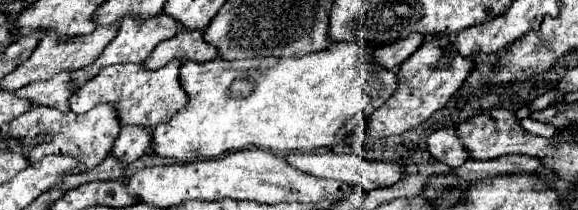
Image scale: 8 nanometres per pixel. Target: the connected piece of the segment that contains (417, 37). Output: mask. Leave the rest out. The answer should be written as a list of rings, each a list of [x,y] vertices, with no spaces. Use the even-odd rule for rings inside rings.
[[[412,32],[408,38],[402,38],[402,40],[396,40],[392,44],[384,44],[380,46],[376,52],[374,52],[374,62],[376,66],[382,66],[382,68],[390,68],[390,70],[396,70],[396,66],[400,66],[408,56],[412,56],[418,46],[424,42],[426,36],[418,34],[418,32]]]

